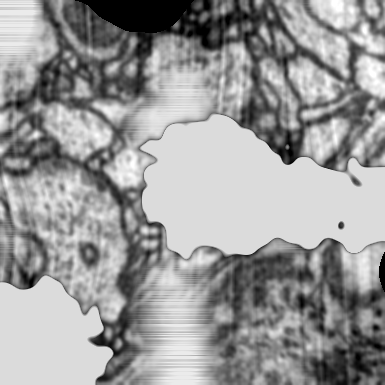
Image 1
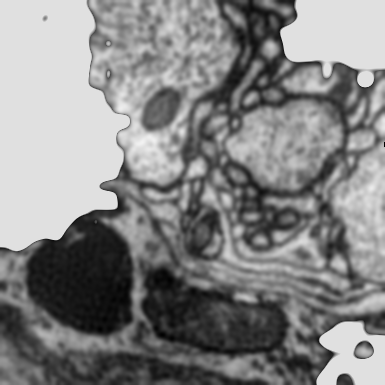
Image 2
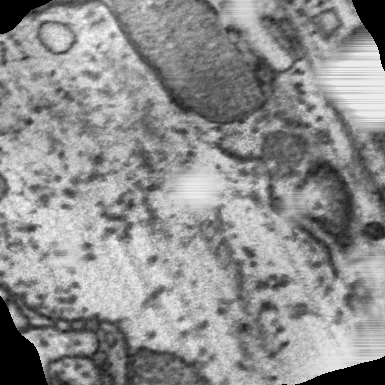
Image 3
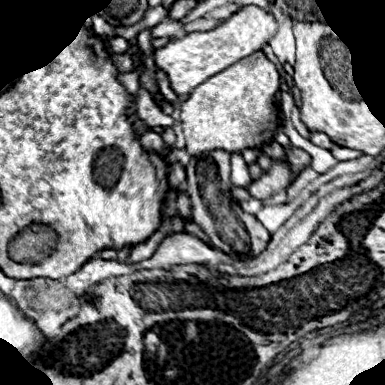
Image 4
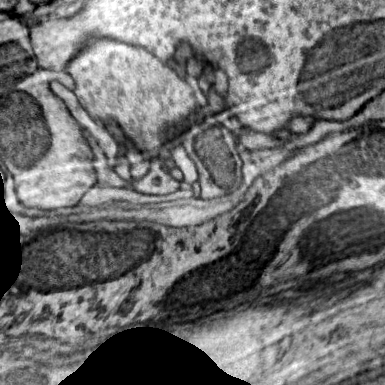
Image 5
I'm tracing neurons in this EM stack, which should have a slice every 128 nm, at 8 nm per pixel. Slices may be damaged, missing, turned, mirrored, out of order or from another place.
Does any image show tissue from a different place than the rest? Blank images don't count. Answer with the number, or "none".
3

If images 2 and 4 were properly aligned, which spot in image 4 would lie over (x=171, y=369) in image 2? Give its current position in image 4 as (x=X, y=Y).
(x=321, y=350)

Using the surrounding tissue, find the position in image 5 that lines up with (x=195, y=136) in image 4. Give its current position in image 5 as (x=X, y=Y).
(x=187, y=111)

